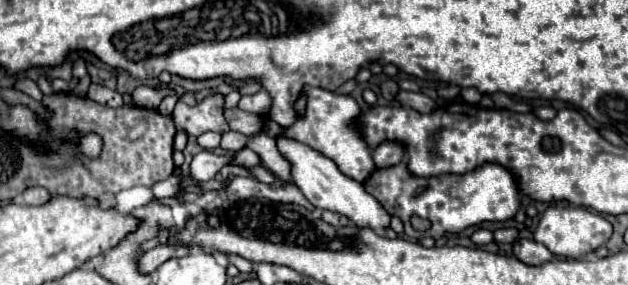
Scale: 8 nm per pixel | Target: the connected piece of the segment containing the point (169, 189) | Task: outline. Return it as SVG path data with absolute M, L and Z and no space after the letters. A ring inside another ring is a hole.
M171 175L167 177L165 181L159 181L153 185L153 193L157 199L163 199L163 197L175 197L179 199L181 203L185 203L185 199L181 197L181 185L179 185L179 175Z

